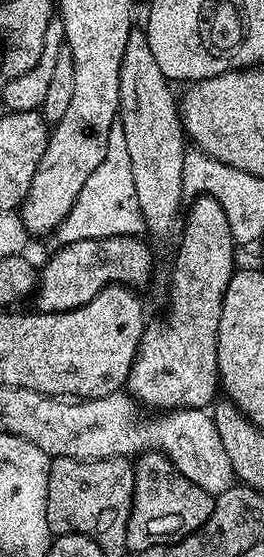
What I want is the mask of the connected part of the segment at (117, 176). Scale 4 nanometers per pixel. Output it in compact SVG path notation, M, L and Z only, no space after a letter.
M120 125L111 129L111 137L107 141L107 157L87 177L87 185L75 197L75 205L67 217L57 226L55 238L58 244L64 245L71 241L87 241L119 237L120 235L140 236L145 231L145 222L139 209L139 197L135 197L135 185L131 181L131 157L127 157L127 145Z

